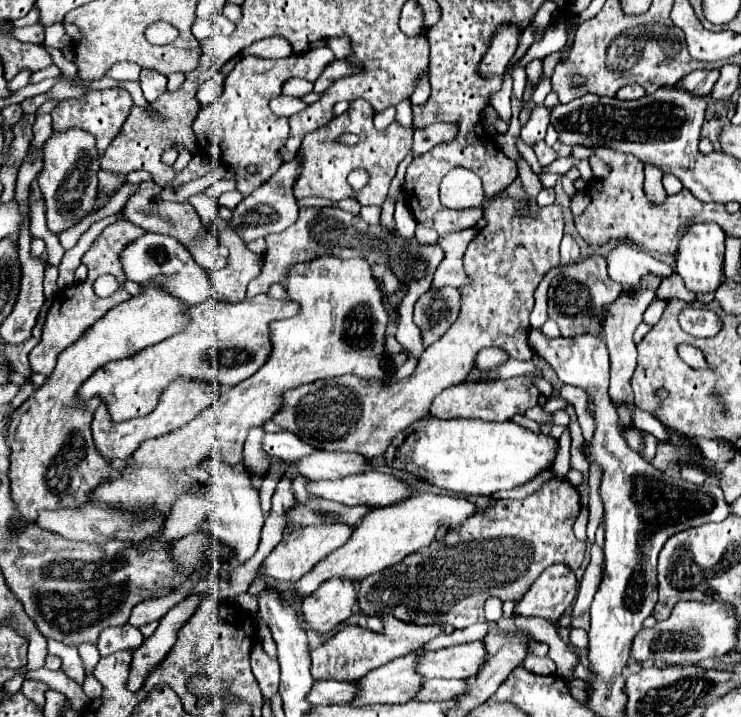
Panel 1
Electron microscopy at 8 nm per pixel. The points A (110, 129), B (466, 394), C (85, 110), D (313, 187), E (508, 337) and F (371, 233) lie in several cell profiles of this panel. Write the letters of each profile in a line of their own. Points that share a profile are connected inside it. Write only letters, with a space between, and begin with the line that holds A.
A C
B
D
E
F

